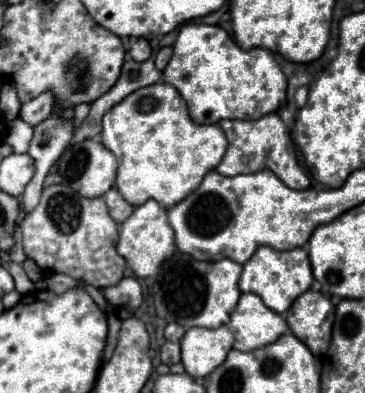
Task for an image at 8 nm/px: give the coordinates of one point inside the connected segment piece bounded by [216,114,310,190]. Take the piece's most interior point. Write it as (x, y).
(253, 145)

